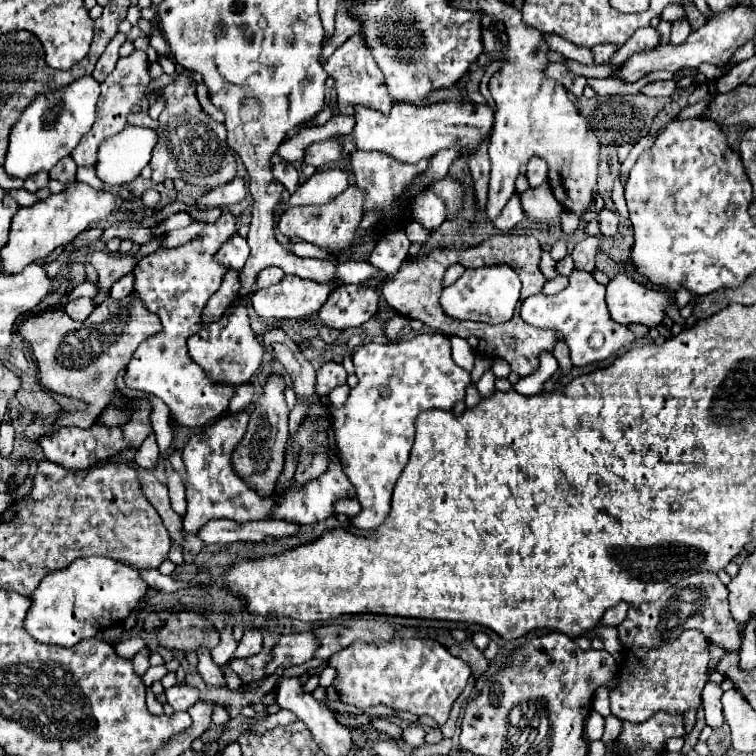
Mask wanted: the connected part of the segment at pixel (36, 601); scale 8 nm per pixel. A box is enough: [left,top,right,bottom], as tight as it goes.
[24,556,148,648]

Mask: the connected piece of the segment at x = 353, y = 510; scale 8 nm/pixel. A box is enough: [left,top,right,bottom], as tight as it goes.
[336,498,360,518]

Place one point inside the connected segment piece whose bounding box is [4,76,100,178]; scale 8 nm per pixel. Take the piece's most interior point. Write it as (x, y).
(49, 130)

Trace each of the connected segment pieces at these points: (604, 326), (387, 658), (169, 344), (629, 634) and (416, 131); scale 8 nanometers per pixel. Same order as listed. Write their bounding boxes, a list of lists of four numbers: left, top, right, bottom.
[[520,270,634,366],[330,638,470,726],[124,210,236,426],[616,572,742,652],[352,100,494,162]]

